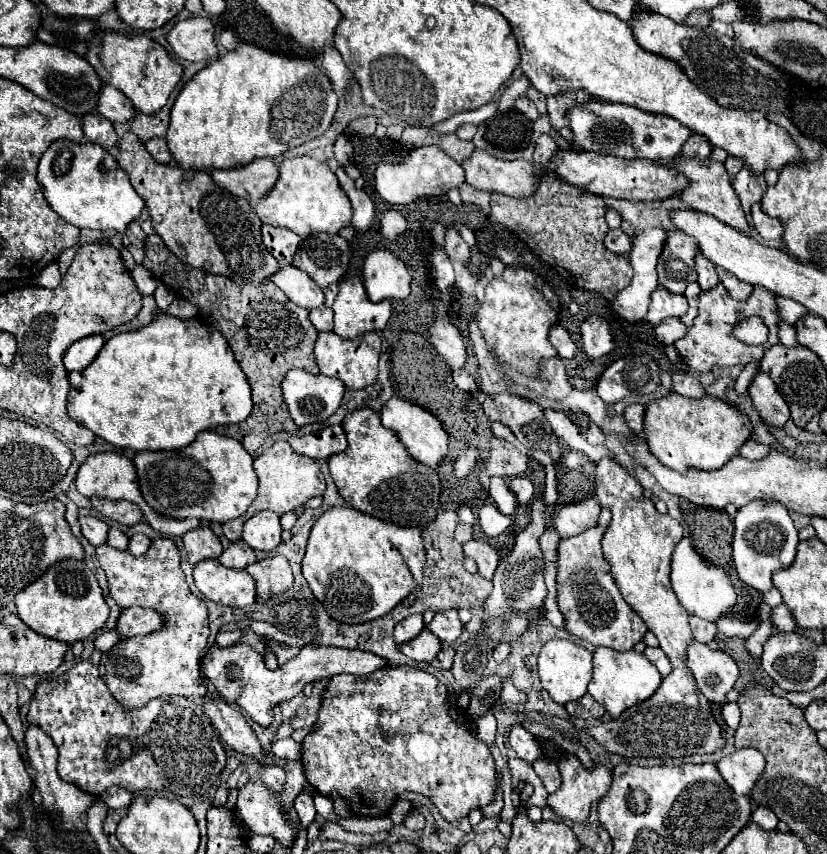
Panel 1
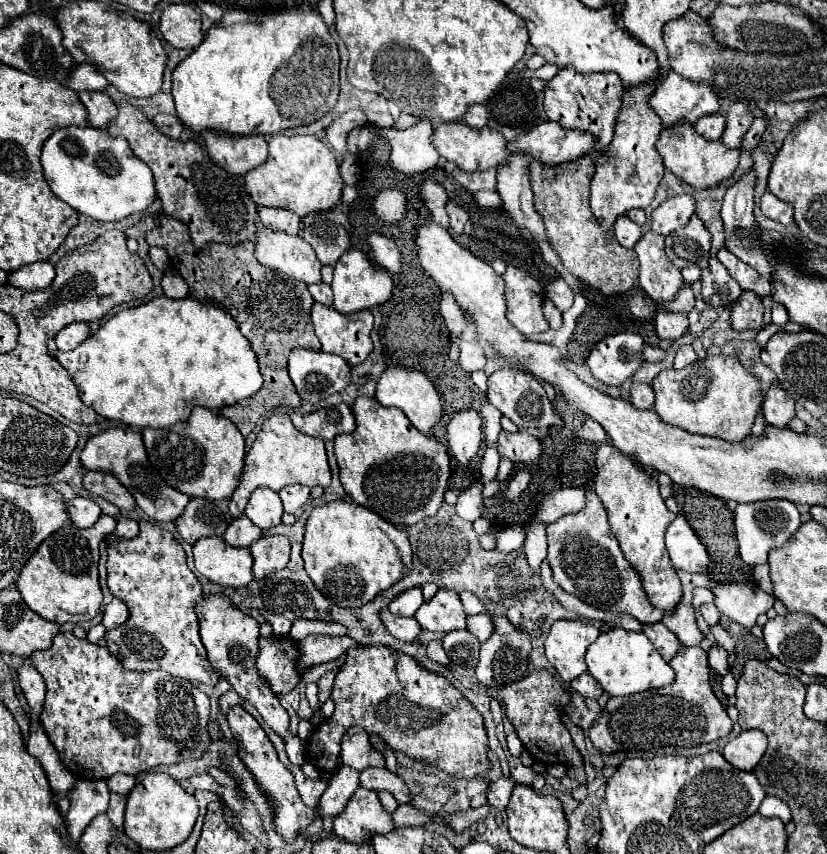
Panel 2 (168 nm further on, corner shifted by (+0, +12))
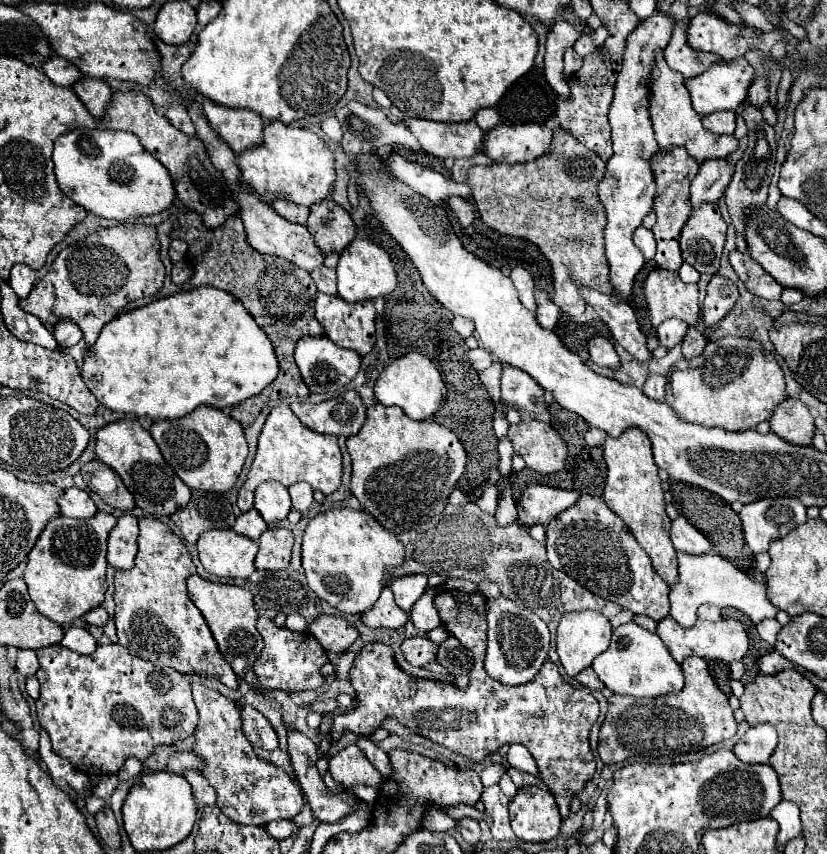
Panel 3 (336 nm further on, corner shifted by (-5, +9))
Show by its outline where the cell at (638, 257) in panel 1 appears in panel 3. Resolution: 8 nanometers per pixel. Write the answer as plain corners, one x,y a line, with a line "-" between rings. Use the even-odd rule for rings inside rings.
723,159
703,163
691,183
691,207
697,209
701,203
717,203
717,199
731,181
731,175
733,169

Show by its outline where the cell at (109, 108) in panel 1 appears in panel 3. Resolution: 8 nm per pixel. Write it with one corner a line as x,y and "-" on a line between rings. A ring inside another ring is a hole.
57,55
53,59
49,59
49,63
45,63
43,71
45,71
45,75
49,75
49,79
53,79
53,83
57,83
61,87
73,87
79,79
83,79
83,73
73,63
69,63
67,59
57,57

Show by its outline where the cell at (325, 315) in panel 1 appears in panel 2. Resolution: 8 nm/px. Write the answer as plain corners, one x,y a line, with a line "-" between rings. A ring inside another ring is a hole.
320,282
320,284
310,284
308,286
310,294
314,296
316,302
322,302
322,304
332,304
332,290
330,290
330,284
326,282

